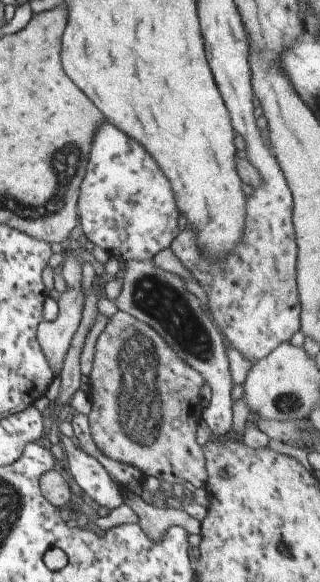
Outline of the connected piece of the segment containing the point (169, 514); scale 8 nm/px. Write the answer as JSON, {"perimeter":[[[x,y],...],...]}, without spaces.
{"perimeter":[[[122,493],[122,504],[126,504],[136,516],[138,516],[138,525],[143,529],[143,532],[153,541],[158,542],[172,526],[183,527],[187,532],[198,533],[201,523],[196,518],[189,516],[180,508],[152,506],[149,501],[146,501],[141,496],[135,496],[132,493]]]}

